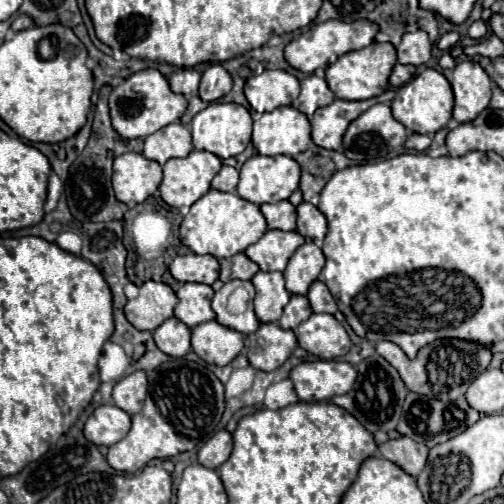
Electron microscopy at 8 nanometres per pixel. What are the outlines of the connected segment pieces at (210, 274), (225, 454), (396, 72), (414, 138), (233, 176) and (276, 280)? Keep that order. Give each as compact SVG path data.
M178 255L170 263L170 273L180 283L206 283L212 285L218 279L220 265L212 255Z
M218 431L198 451L198 463L208 465L208 469L218 469L224 461L228 461L230 453L232 453L232 435L228 431Z
M396 63L394 69L392 69L392 75L390 75L390 85L392 87L402 87L402 85L406 85L414 77L414 73L416 73L416 67Z
M412 133L408 135L406 143L404 143L408 149L414 149L414 151L426 151L430 147L430 137L428 135L418 135L418 133Z
M222 167L218 171L218 175L212 179L212 189L218 189L218 191L236 191L236 185L238 185L238 171L234 167Z
M256 273L252 277L252 285L256 289L254 311L262 323L276 323L290 301L290 293L284 287L282 273Z

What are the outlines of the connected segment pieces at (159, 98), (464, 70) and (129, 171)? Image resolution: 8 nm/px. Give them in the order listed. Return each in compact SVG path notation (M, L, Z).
M144 69L144 71L130 75L128 79L124 79L122 85L112 89L108 105L110 105L112 127L124 139L136 139L136 137L144 139L144 137L156 133L158 129L178 121L188 107L184 95L172 93L168 81L162 77L162 73L158 69Z
M462 61L452 73L454 91L454 119L458 123L474 121L490 103L490 77L474 61Z
M122 153L114 159L112 187L122 203L144 203L162 181L162 167L140 153Z

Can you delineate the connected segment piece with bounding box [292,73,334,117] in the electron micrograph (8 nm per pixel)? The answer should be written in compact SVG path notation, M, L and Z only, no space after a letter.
M310 75L302 81L302 91L298 99L292 101L292 107L302 111L306 117L312 117L312 113L324 105L330 105L334 101L334 93L328 89L326 79L320 75Z

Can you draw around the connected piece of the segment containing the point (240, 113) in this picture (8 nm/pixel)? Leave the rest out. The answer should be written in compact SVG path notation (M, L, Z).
M210 103L204 111L200 111L192 119L190 131L192 131L194 149L210 151L220 159L228 159L228 157L234 157L234 155L242 153L246 149L246 145L250 143L252 117L248 113L248 109L238 105L238 103Z

